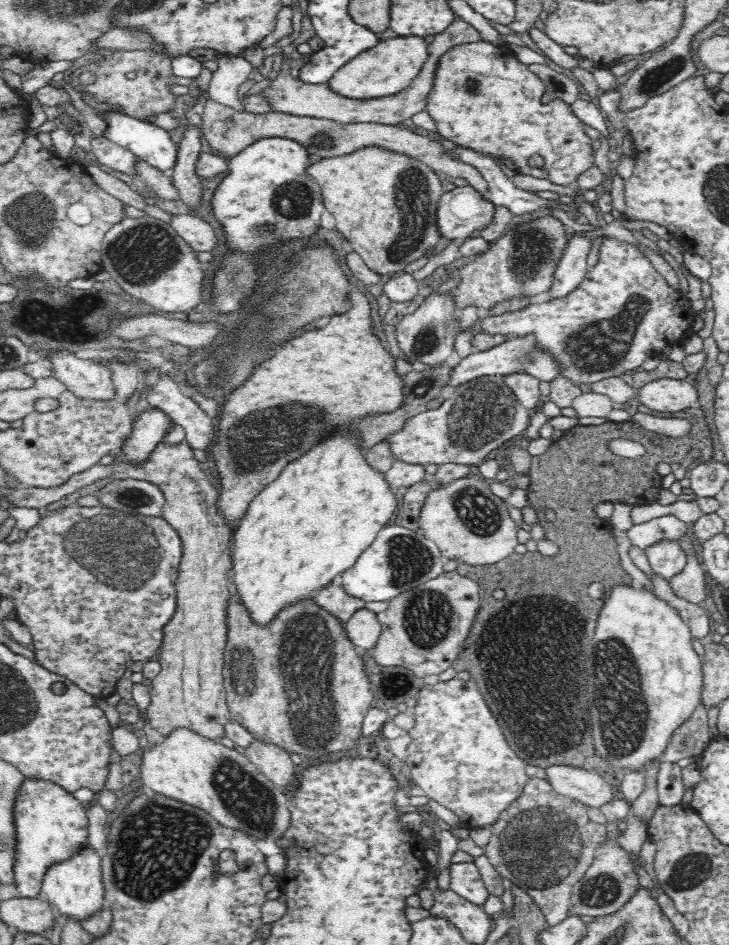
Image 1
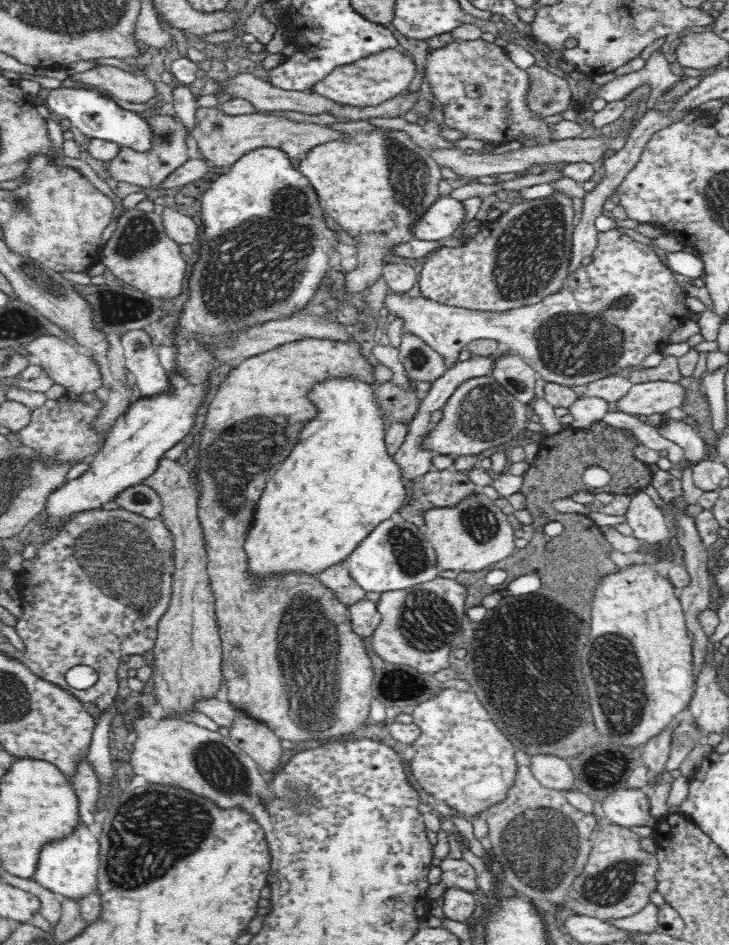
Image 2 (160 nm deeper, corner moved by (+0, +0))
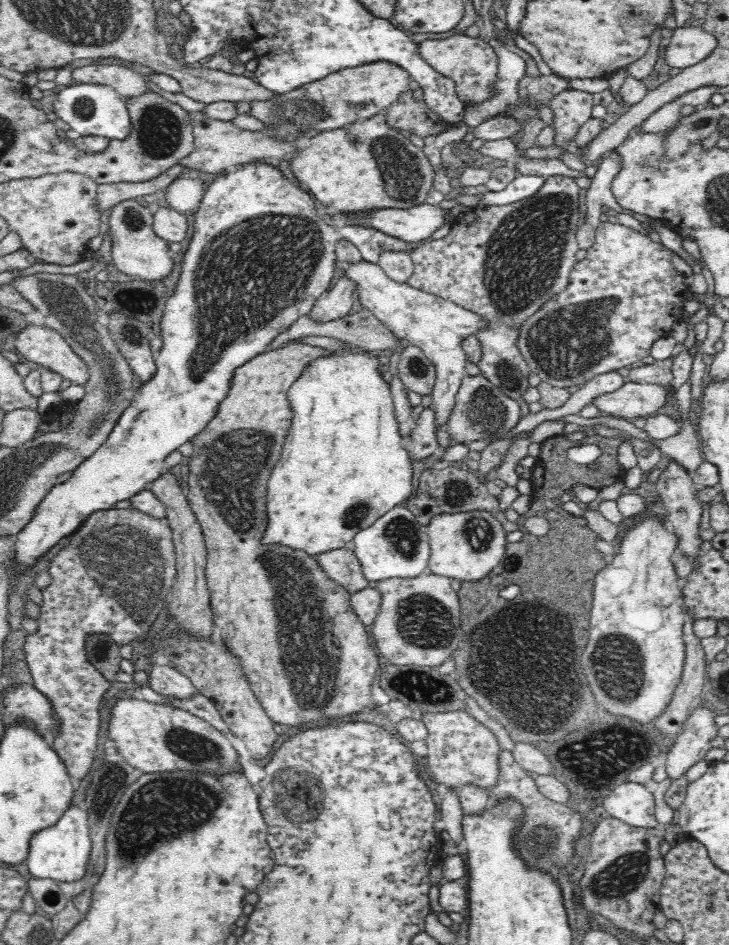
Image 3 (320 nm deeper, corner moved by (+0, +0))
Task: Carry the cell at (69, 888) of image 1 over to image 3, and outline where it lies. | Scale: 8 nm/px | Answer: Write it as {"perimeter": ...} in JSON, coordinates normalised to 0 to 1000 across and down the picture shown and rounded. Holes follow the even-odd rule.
{"perimeter":[[[104,852],[93,853],[93,857],[77,868],[77,872],[59,876],[44,883],[36,914],[49,929],[71,929],[88,933],[107,931],[115,925],[125,899],[123,879],[119,859]]]}

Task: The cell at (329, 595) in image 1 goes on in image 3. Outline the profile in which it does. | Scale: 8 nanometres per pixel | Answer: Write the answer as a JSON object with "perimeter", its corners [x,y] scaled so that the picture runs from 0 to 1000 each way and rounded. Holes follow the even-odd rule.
{"perimeter":[[[479,576],[461,582],[447,582],[433,588],[433,593],[455,614],[468,618],[480,628],[497,624],[508,618]]]}

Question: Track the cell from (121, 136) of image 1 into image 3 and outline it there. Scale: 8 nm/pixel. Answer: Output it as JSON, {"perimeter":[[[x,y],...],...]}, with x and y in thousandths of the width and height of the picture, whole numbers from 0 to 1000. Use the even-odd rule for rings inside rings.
{"perimeter":[[[100,87],[77,98],[73,116],[80,125],[96,132],[110,144],[144,144],[162,147],[176,144],[178,140],[178,122],[171,109],[159,94],[147,89],[110,89]]]}

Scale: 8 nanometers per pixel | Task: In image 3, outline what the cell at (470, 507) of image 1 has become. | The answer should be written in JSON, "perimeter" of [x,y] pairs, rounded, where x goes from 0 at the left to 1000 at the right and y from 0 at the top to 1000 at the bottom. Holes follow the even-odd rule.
{"perimeter":[[[667,540],[601,544],[586,554],[590,590],[586,604],[634,616],[661,614],[683,600],[694,584],[694,565],[682,544]]]}

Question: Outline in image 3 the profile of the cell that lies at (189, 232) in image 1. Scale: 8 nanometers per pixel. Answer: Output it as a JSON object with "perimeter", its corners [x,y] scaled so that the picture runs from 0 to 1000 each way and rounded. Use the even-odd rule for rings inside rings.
{"perimeter":[[[232,218],[219,219],[210,226],[210,246],[232,257],[248,257],[255,252],[258,233]]]}

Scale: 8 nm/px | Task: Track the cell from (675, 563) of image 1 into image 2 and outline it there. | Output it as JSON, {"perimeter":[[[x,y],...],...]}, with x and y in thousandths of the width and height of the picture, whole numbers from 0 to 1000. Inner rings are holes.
{"perimeter":[[[882,520],[866,524],[861,540],[856,545],[867,558],[868,567],[900,578],[911,588],[916,586],[919,563],[907,538]]]}

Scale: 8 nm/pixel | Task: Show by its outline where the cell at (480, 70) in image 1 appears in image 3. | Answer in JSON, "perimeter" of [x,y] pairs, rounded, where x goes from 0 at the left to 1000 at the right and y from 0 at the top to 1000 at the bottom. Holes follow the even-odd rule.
{"perimeter":[[[630,37],[609,41],[582,41],[573,51],[580,62],[601,77],[626,88],[627,101],[639,112],[672,104],[672,89],[683,83],[683,60],[678,52],[658,40]]]}

